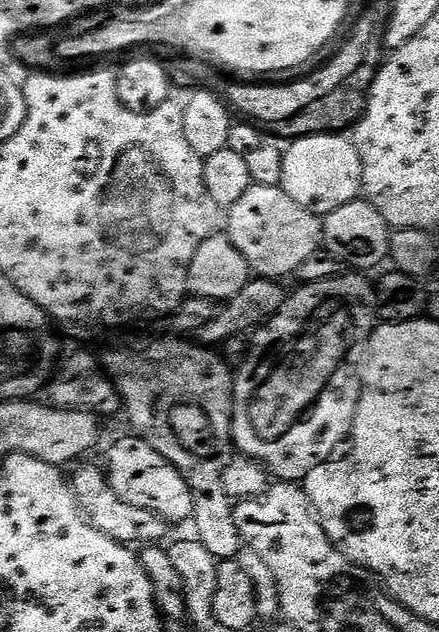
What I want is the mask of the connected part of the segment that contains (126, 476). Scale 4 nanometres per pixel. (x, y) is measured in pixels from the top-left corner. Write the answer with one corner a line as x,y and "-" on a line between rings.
129,433
126,439
117,439
109,447
109,467
107,466
107,478
111,489
127,505
136,505
139,509
147,509
176,525
193,517
193,494
187,485
187,481
165,458
143,438

